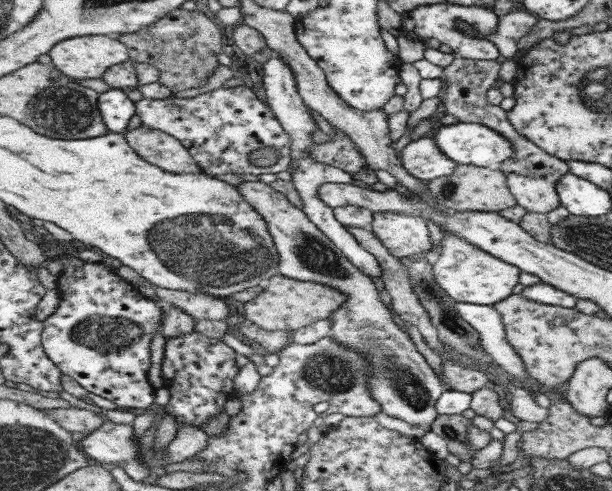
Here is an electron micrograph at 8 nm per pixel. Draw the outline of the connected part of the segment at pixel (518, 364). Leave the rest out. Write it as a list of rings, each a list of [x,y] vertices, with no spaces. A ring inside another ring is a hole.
[[[457,303],[457,312],[480,333],[483,347],[493,357],[494,363],[513,375],[519,382],[531,373],[521,359],[518,351],[506,339],[506,327],[502,315],[494,305],[476,303]]]

